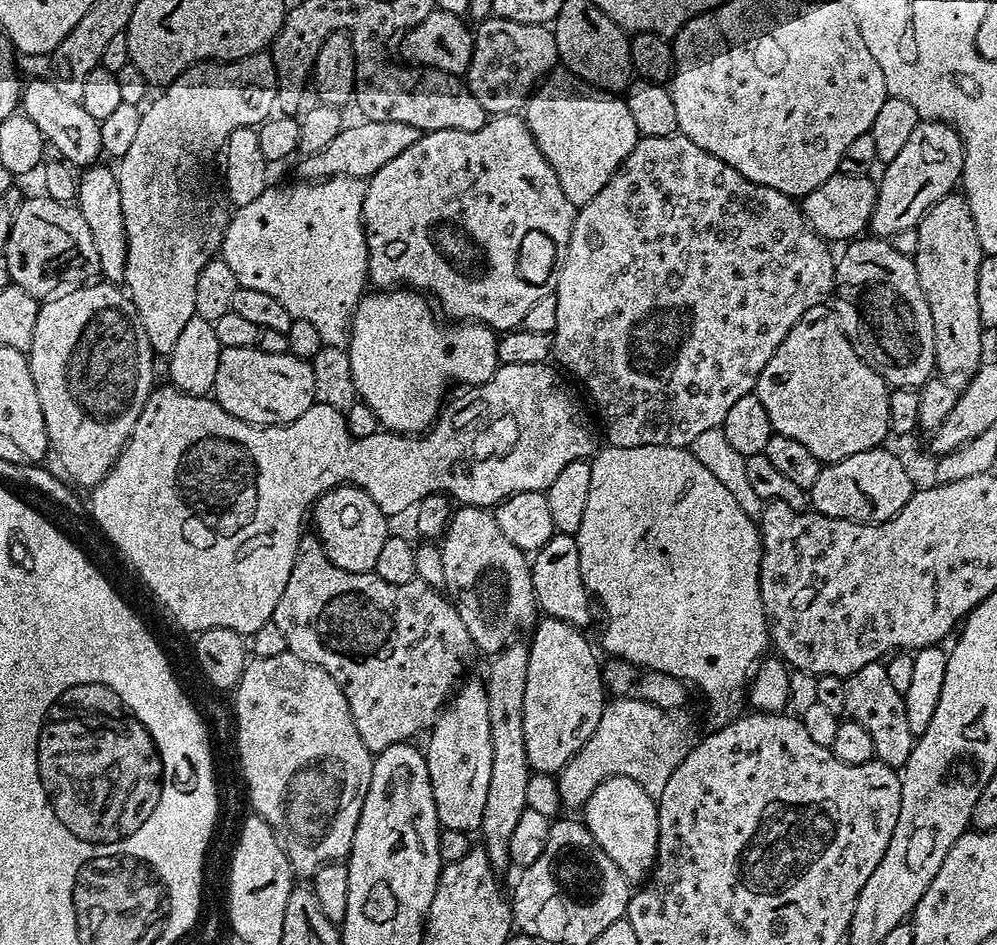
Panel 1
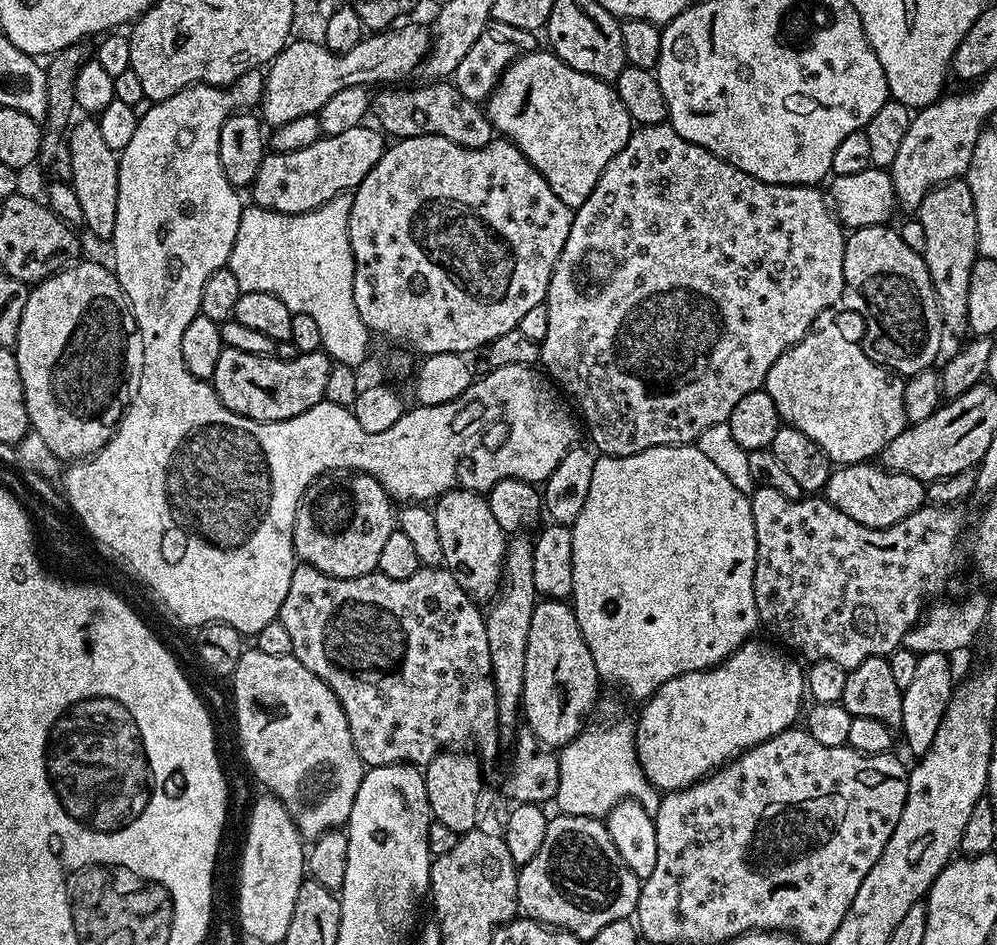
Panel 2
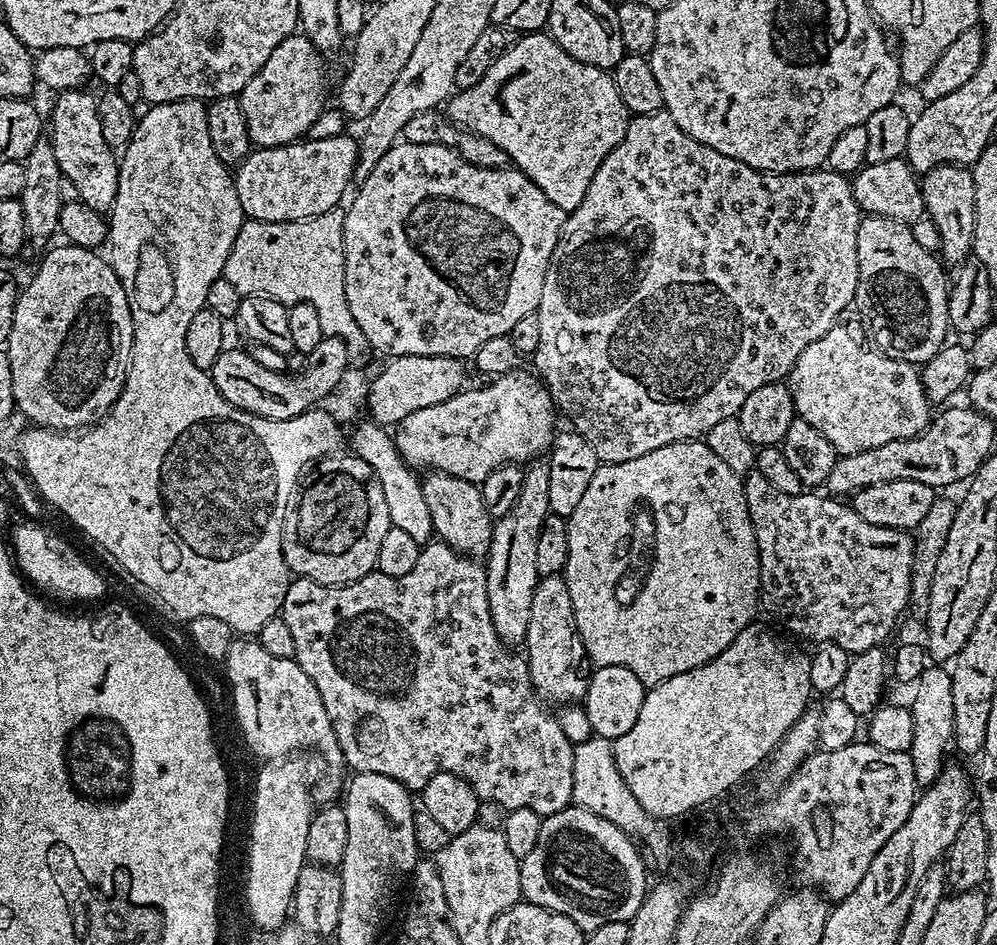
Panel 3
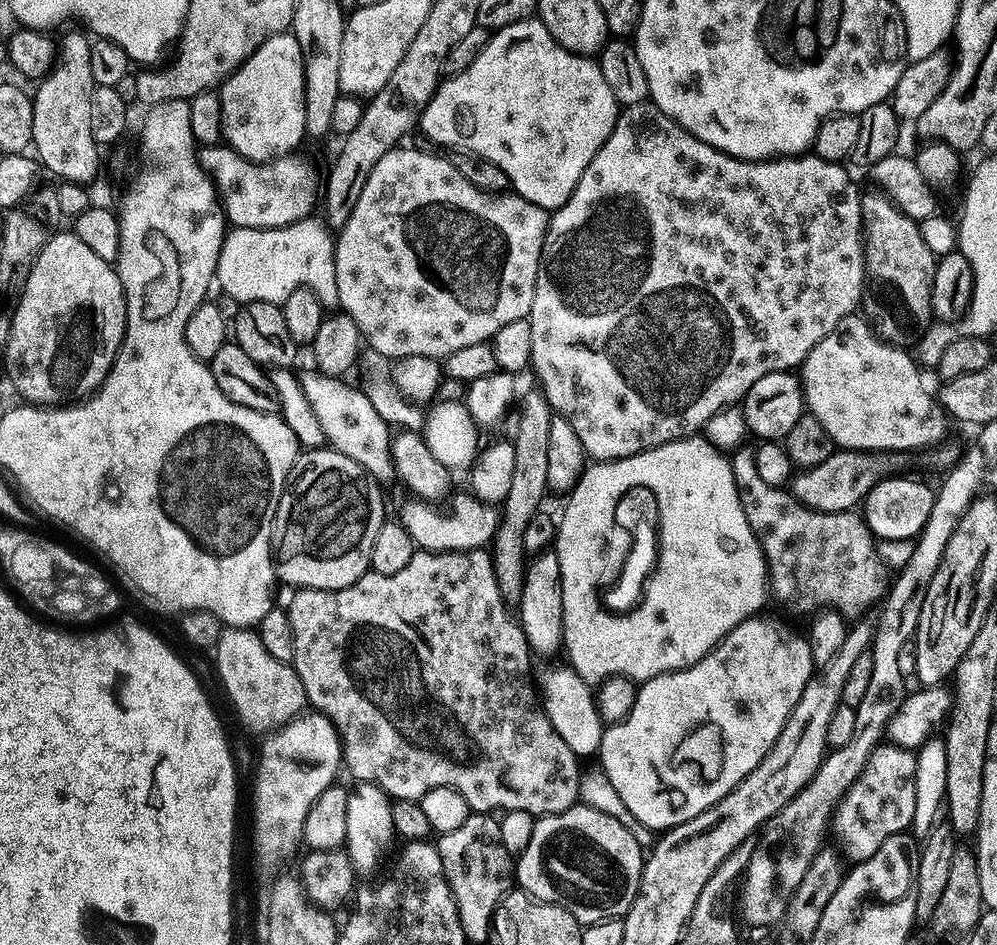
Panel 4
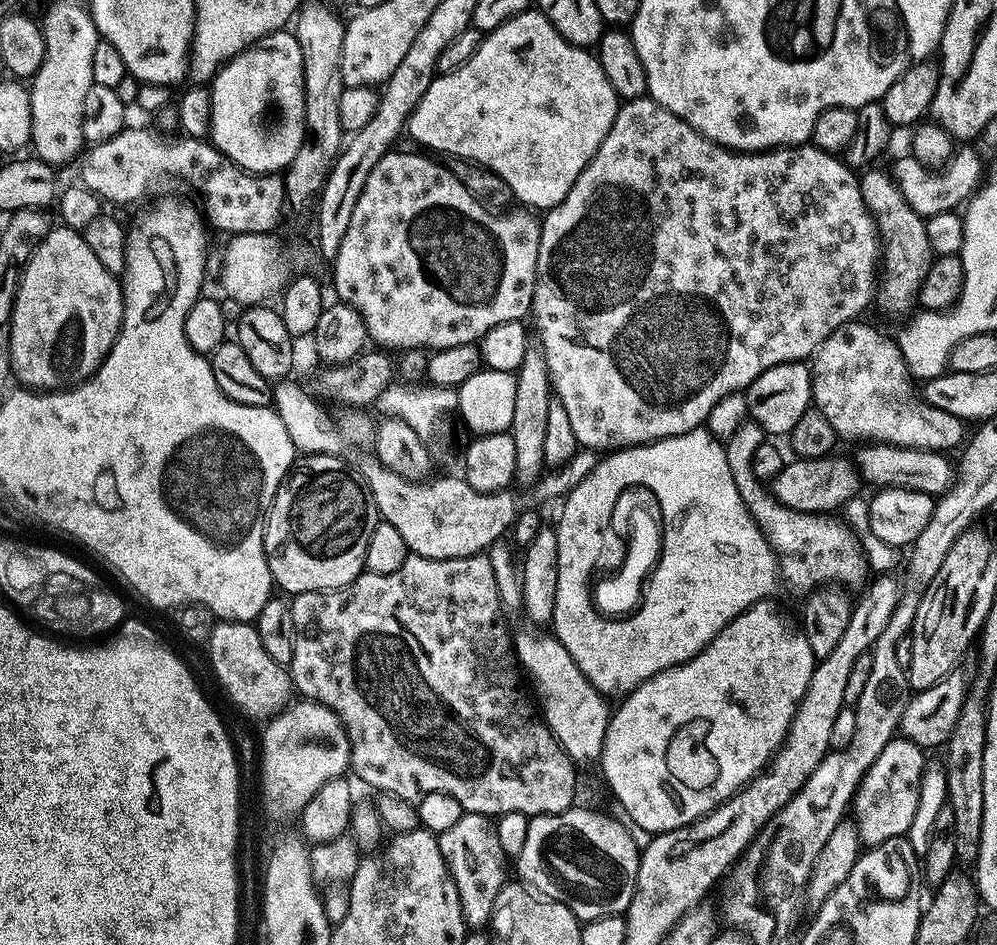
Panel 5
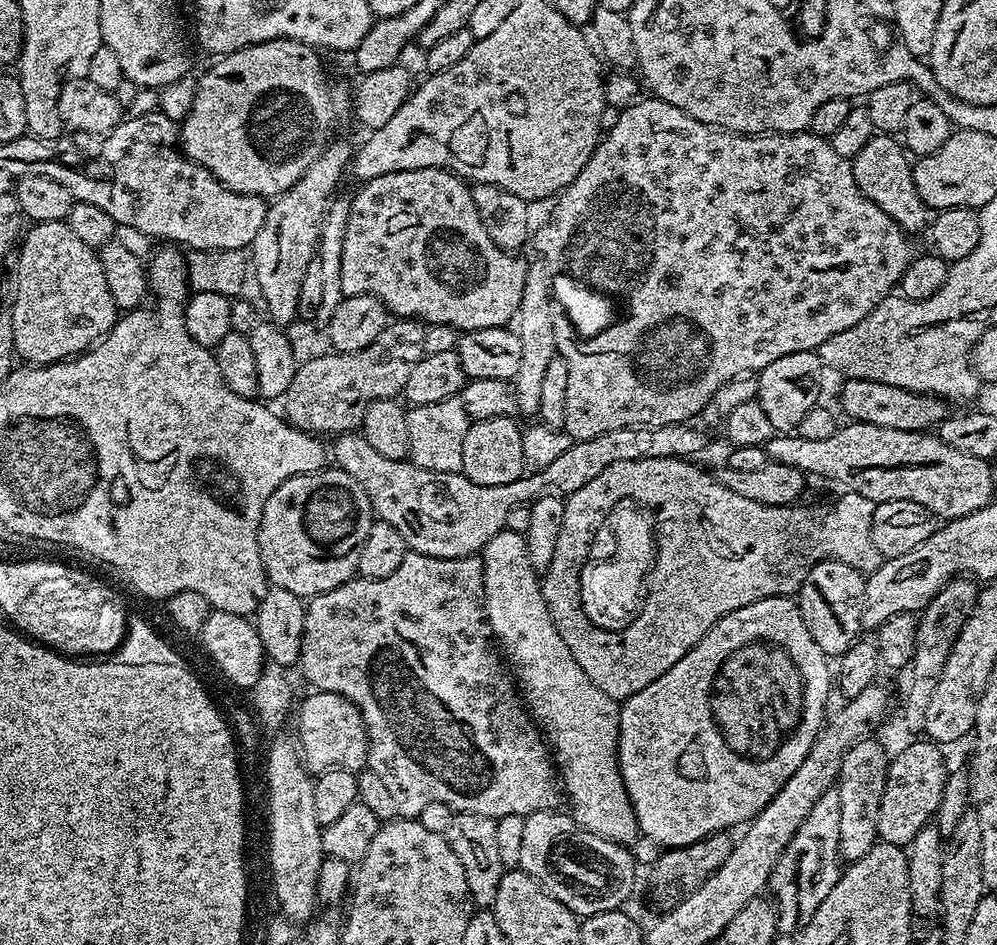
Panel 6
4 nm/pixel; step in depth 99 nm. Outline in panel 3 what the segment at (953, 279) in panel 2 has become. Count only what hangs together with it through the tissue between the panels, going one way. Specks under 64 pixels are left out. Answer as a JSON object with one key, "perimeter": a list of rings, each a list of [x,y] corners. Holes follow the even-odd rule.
{"perimeter":[[[943,164],[934,170],[923,173],[920,189],[927,219],[932,220],[938,230],[939,259],[948,266],[963,264],[973,255],[972,243],[974,242],[974,222],[976,221],[974,178],[971,171],[959,164]]]}

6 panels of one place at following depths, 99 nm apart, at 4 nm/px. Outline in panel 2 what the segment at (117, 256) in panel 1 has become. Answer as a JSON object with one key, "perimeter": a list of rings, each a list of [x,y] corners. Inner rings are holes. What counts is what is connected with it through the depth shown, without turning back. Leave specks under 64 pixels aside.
{"perimeter":[[[92,118],[80,119],[84,120],[77,119],[66,136],[66,156],[68,152],[68,164],[72,167],[70,183],[74,194],[78,194],[78,203],[82,205],[83,227],[89,228],[96,236],[110,238],[114,234],[114,218],[118,214],[120,161],[117,152],[110,150],[102,139],[99,123]]]}

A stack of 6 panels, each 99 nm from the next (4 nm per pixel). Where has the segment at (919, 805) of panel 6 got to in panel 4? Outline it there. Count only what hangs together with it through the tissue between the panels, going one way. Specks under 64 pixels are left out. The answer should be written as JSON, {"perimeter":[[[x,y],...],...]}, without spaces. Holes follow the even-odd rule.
{"perimeter":[[[891,742],[881,743],[858,774],[848,793],[841,798],[830,821],[831,831],[836,831],[836,840],[840,843],[839,851],[859,862],[870,858],[886,838],[911,829],[914,818],[914,774],[916,752],[900,748]]]}

